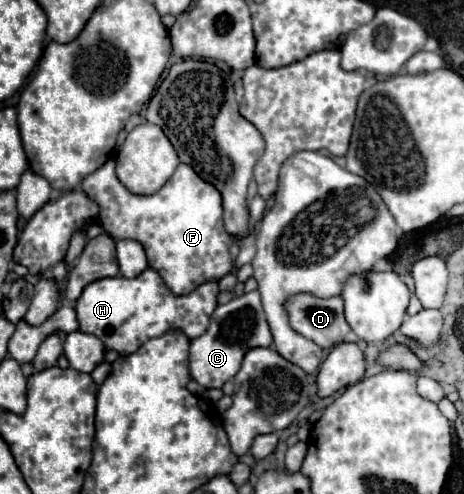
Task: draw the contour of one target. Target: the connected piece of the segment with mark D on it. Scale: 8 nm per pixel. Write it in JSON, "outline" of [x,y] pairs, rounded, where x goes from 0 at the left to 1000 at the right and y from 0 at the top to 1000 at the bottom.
{"outline":[[[647,593],[634,597],[616,621],[629,666],[685,694],[694,706],[711,706],[737,694],[754,674],[754,658],[741,642],[737,601],[690,605],[664,593]]]}

